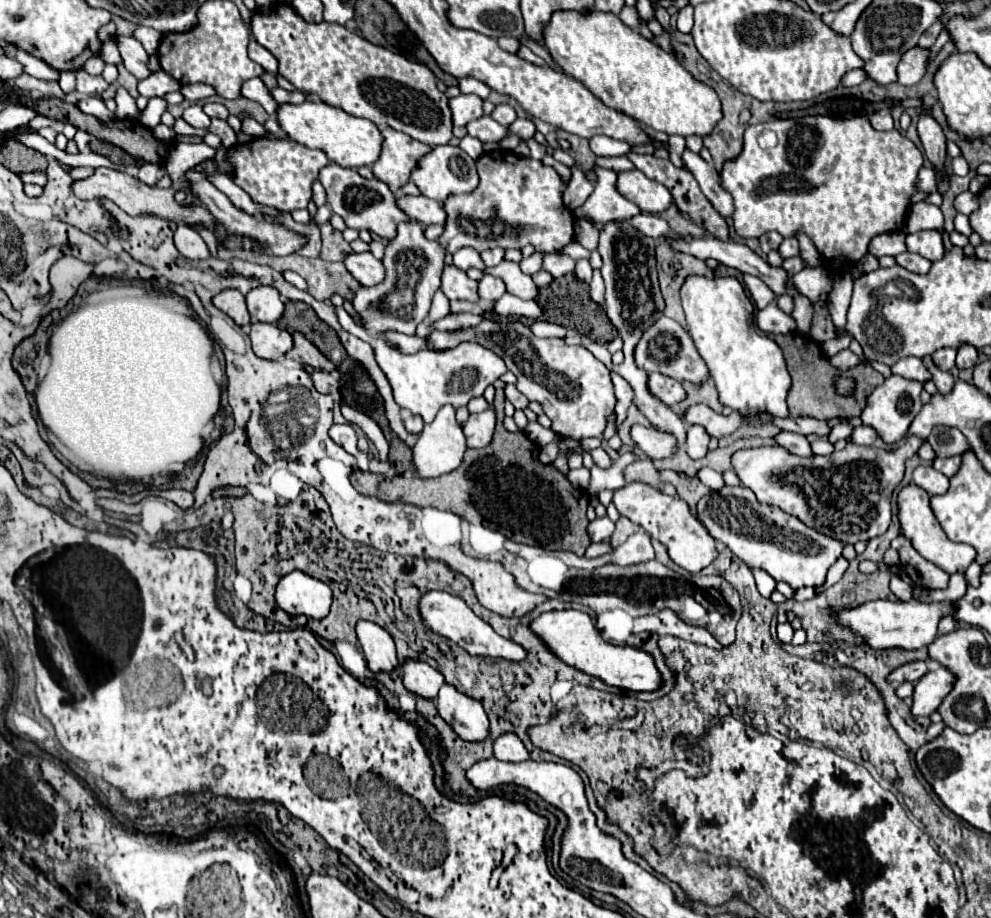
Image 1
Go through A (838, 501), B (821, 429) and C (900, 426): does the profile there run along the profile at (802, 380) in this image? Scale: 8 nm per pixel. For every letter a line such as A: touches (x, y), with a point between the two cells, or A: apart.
A: apart
B: touches (808, 416)
C: touches (870, 395)

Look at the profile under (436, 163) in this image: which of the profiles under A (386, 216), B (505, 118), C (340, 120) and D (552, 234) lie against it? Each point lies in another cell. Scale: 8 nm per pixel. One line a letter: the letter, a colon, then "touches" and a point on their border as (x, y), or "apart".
A: apart
B: apart
C: apart
D: touches (468, 192)

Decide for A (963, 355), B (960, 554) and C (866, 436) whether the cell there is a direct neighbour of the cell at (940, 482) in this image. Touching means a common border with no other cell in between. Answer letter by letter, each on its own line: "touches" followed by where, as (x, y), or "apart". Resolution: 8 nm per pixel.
A: apart
B: touches (922, 488)
C: apart

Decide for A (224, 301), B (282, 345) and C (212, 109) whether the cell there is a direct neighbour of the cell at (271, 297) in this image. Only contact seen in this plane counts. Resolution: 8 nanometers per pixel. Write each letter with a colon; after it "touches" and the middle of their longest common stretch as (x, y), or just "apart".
A: touches (248, 309)
B: touches (265, 322)
C: apart

